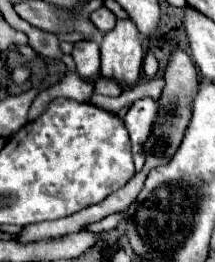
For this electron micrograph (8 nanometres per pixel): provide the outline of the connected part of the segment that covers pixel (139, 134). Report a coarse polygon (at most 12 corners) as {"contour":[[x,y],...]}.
{"contour":[[153,98],[137,100],[125,116],[135,170],[145,164],[147,142],[159,112]]}

